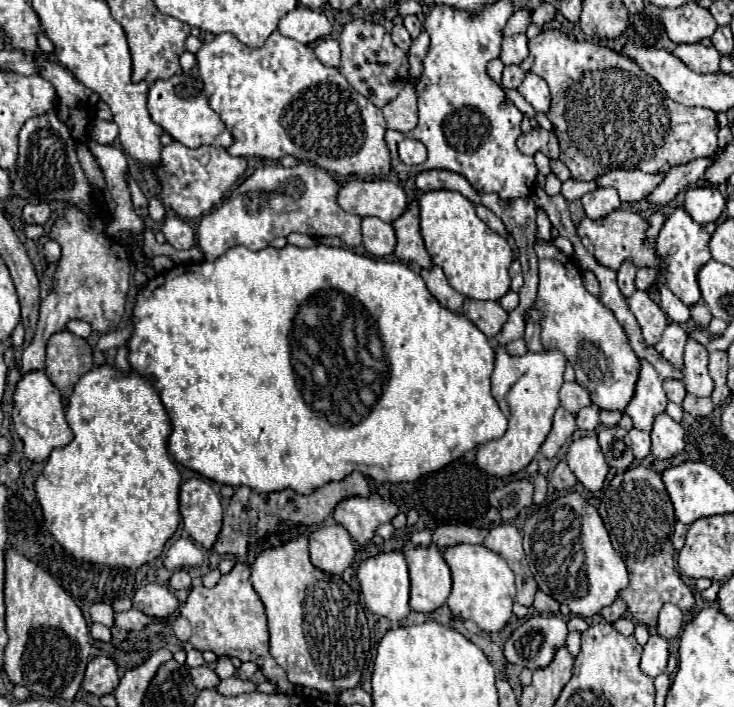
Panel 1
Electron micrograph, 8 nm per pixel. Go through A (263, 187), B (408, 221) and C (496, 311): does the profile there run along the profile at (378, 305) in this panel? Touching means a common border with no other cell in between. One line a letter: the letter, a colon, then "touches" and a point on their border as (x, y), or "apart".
A: touches (236, 246)
B: touches (405, 263)
C: touches (477, 327)

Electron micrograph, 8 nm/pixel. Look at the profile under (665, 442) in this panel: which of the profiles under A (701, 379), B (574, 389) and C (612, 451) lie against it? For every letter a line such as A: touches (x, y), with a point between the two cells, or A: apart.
A: apart
B: apart
C: apart

